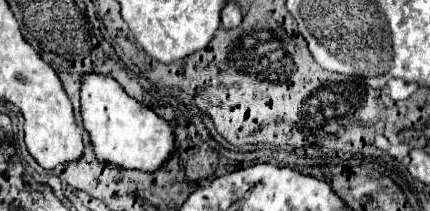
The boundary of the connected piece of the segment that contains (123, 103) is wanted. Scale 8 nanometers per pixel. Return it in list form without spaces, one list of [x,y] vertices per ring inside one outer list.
[[[84,73],[80,77],[80,109],[84,129],[88,131],[94,153],[102,163],[110,163],[120,169],[156,171],[174,149],[172,127],[152,109],[134,101],[118,81],[108,75]]]

